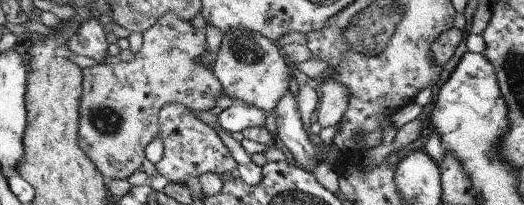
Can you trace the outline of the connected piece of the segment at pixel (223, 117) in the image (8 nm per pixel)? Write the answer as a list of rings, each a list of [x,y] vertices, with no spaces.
[[[231,105],[224,110],[217,111],[218,125],[229,133],[241,132],[249,127],[264,125],[266,114],[253,106]]]

